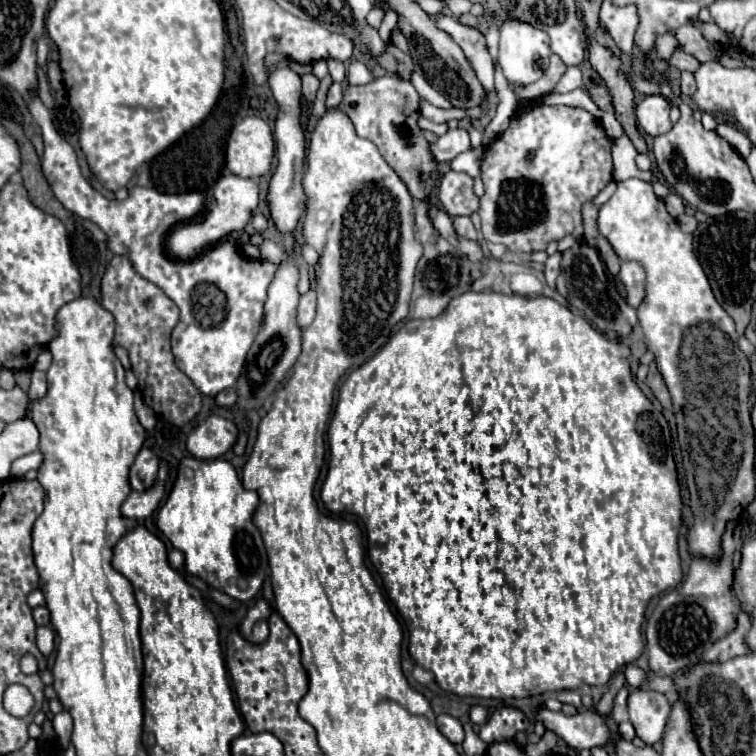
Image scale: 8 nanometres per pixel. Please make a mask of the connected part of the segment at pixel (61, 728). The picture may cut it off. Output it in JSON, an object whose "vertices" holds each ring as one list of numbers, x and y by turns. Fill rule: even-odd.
{"vertices":[[66,709,60,711,60,713,52,719,52,723,54,723,54,731,56,731,62,747,66,749,68,743,70,743,70,735,72,735,72,717,70,717,70,713,68,713]]}

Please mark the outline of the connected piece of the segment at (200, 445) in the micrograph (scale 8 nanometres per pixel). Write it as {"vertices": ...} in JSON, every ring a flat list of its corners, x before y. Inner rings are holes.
{"vertices":[[210,415,186,437,186,449,198,459,216,459,224,455,236,441,238,429,232,421]]}

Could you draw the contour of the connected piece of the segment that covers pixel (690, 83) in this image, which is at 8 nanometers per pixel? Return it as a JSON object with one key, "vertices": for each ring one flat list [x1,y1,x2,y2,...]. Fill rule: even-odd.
{"vertices":[[683,71,680,77,680,89,682,97,692,95,692,91,696,91,696,79,690,71]]}

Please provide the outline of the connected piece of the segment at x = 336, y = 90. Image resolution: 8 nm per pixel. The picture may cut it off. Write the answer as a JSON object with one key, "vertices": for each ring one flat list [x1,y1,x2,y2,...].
{"vertices":[[332,83,330,91,328,91,328,97,326,97,326,107,328,109,330,107,338,107,340,99,342,99,342,87,340,87,340,83]]}

